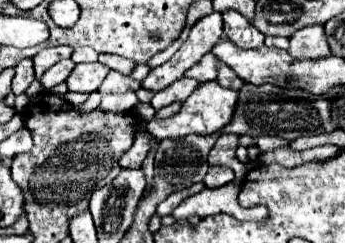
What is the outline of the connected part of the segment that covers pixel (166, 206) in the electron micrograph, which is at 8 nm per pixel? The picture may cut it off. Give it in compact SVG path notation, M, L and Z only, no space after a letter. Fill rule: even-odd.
M196 183L196 185L192 185L192 187L186 187L186 189L180 189L180 191L176 191L176 193L172 193L170 197L166 197L160 205L158 205L158 215L160 217L164 217L164 215L170 215L172 211L174 211L174 207L182 201L182 199L188 199L190 195L194 195L194 193L198 193L198 191L202 191L204 189L204 185L202 183Z

